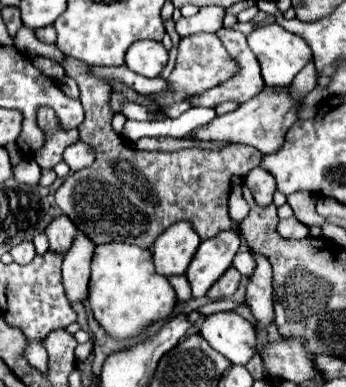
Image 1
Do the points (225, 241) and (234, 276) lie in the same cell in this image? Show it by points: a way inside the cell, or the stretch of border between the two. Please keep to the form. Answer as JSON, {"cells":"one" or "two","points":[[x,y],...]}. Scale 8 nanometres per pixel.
{"cells":"two","points":[[205,296],[208,293],[208,290],[224,275],[224,272],[227,272],[228,268],[231,268],[233,265]]}

